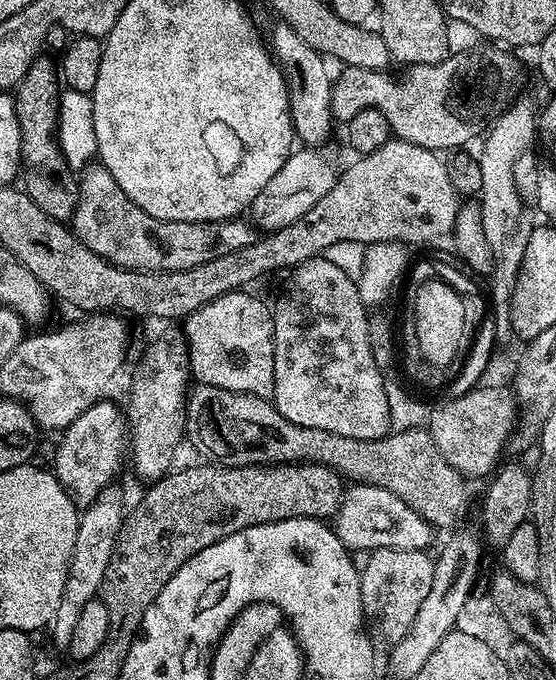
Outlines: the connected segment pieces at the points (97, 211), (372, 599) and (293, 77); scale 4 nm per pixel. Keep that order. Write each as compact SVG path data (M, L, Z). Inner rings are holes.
M92 162L87 167L80 184L79 203L70 213L70 229L107 264L127 268L129 272L177 272L190 270L190 266L202 266L202 262L210 262L210 258L220 255L222 245L216 241L216 232L212 229L215 227L211 223L154 218L154 214L146 214L142 206L126 195L103 164Z
M377 548L371 553L366 569L360 572L364 619L370 625L377 645L393 646L398 643L410 628L419 606L425 601L434 577L434 560L431 555L424 555L428 554L414 550Z
M280 22L277 23L276 34L270 40L271 49L274 51L274 58L280 65L280 71L284 73L284 81L288 87L288 105L290 106L290 118L294 136L301 145L307 146L312 150L320 150L320 147L332 136L332 124L334 117L330 98L332 97L333 73L328 73L325 57L319 52L315 52L294 30Z

